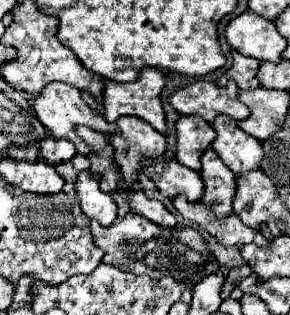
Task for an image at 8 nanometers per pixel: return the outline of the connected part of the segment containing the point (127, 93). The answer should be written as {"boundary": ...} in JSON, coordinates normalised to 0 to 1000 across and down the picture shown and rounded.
{"boundary":[[[497,216],[483,222],[483,248],[469,260],[407,267],[407,260],[366,260],[359,254],[359,324],[352,324],[352,368],[372,387],[400,387],[414,368],[476,368],[524,394],[545,419],[572,425],[572,387],[566,387],[566,349],[552,330],[552,292],[566,279],[566,241],[538,216]]]}

